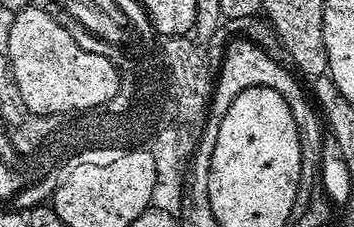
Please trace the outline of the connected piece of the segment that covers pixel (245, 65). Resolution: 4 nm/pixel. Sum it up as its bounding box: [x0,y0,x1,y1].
[194,39,321,175]

